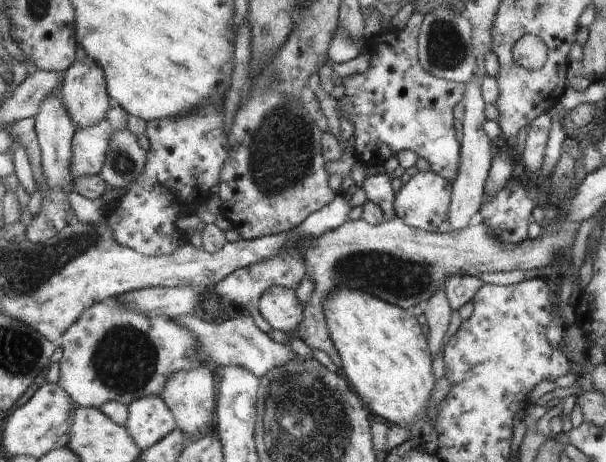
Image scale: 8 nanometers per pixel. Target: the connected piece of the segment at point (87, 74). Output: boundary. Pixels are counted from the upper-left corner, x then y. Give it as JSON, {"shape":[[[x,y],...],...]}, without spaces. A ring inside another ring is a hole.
{"shape":[[[88,55],[82,61],[76,61],[68,70],[64,71],[62,79],[63,103],[68,114],[75,123],[75,127],[86,128],[98,124],[107,117],[112,108],[112,99],[107,93],[107,79],[102,67]]]}

